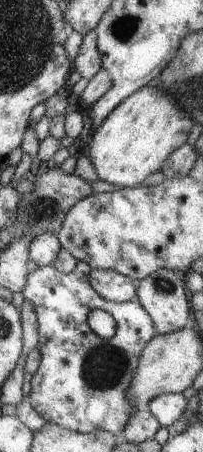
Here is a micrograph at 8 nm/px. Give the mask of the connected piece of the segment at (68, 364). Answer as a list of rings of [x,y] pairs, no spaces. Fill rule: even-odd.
[[[78,261],[76,268],[68,274],[61,273],[51,264],[28,273],[27,285],[22,292],[24,299],[30,301],[37,312],[39,322],[37,350],[41,353],[41,363],[27,386],[27,395],[33,409],[46,422],[82,434],[105,430],[117,435],[124,430],[137,411],[129,399],[128,390],[134,381],[142,351],[147,343],[157,336],[157,331],[151,316],[137,299],[129,302],[112,302],[101,297],[89,281],[91,268],[87,263]],[[93,309],[107,311],[115,319],[116,332],[110,338],[99,337],[91,331],[87,318]]]

